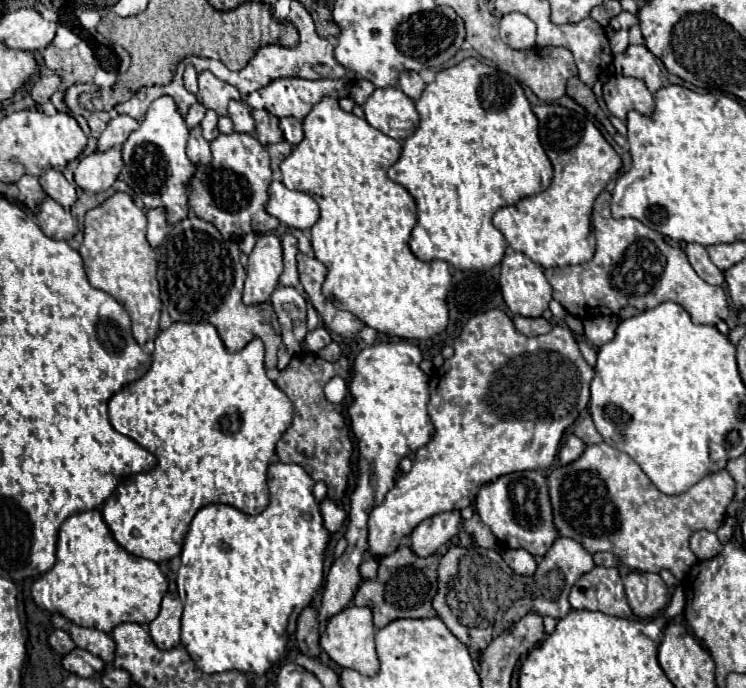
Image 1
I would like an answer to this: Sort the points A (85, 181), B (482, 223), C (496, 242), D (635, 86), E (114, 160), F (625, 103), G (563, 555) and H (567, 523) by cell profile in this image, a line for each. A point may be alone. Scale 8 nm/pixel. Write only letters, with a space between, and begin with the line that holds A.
A E
B C
D F
G
H

